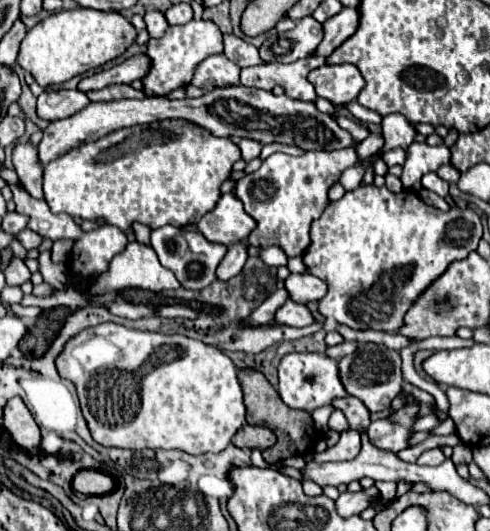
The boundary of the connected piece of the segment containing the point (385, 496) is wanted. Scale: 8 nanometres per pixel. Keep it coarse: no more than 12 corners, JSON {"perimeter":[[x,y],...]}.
{"perimeter":[[376,481],[383,500],[390,501],[397,491],[397,483]]}

